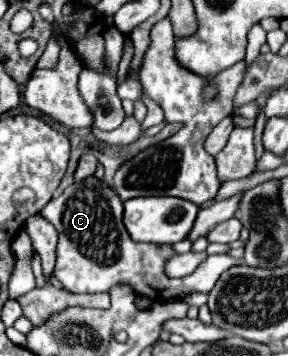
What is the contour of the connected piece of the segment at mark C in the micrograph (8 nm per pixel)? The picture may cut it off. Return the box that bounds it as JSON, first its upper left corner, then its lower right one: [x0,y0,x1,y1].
[40,175,240,301]

